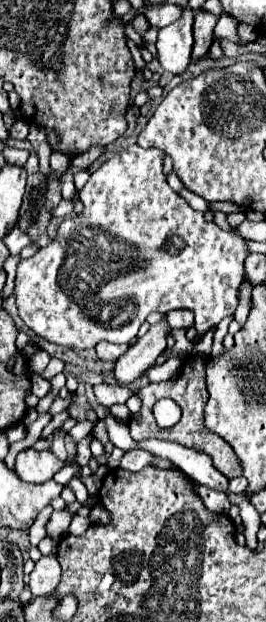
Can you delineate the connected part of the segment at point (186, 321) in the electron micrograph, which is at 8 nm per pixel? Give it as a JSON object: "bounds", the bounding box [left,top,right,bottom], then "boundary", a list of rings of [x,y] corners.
{"bounds":[165,309,193,329],"boundary":[[[177,309],[177,311],[169,311],[165,315],[169,327],[181,327],[187,329],[193,325],[193,313],[189,313],[189,309]]]}

